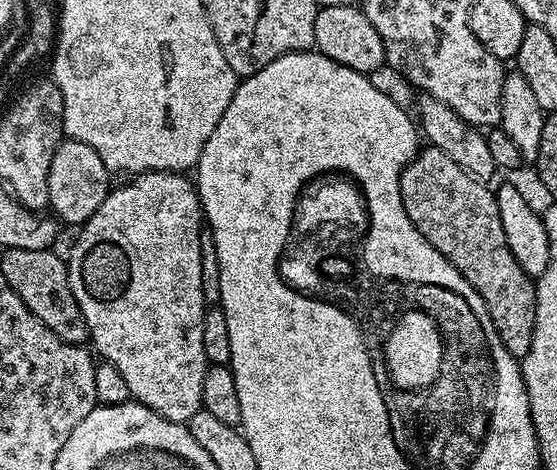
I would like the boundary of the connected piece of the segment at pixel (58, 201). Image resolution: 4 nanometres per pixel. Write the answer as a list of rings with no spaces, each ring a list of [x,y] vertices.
[[[62,139],[61,145],[55,150],[51,158],[51,166],[47,174],[47,188],[49,190],[49,208],[58,221],[66,220],[69,224],[80,226],[88,222],[91,214],[103,206],[103,198],[107,198],[111,191],[111,173],[103,166],[103,158],[78,140]]]

